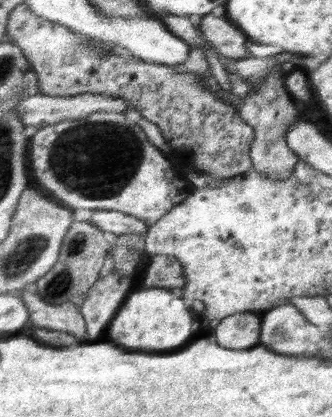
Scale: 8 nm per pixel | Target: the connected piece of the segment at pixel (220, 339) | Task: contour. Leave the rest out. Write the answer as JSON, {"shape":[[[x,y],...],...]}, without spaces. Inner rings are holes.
{"shape":[[[258,312],[236,313],[223,318],[210,334],[220,346],[229,349],[254,347],[259,344],[261,319]]]}

